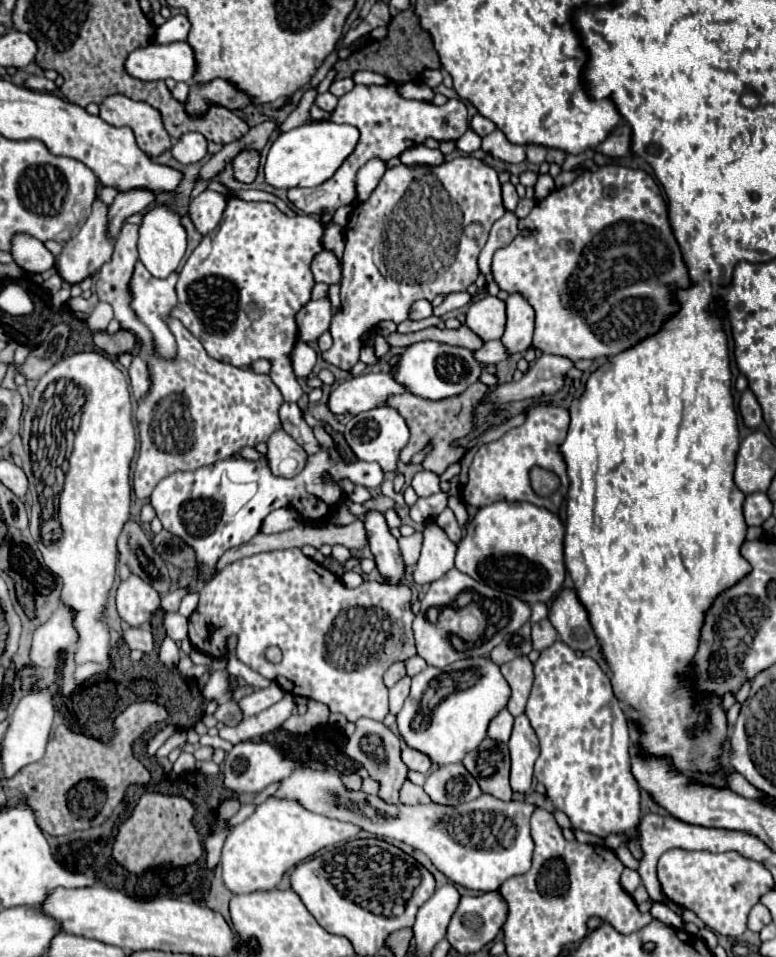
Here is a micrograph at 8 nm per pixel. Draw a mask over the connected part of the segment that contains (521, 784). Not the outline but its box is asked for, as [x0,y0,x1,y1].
[509,715,539,793]

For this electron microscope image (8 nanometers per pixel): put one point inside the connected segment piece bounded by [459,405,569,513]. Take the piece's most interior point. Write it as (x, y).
(500, 470)

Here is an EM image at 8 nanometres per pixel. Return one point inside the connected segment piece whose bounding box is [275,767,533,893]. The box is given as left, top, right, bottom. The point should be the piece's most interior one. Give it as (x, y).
(480, 844)

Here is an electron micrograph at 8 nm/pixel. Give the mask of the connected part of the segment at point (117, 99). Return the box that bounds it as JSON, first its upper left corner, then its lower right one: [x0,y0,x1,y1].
[99,95,171,155]

